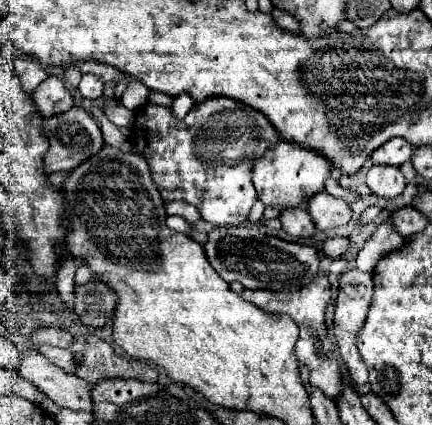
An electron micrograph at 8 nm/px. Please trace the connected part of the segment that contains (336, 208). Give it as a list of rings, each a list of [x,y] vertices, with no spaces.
[[[319,192],[317,196],[313,196],[309,200],[307,210],[309,210],[317,230],[321,230],[321,232],[345,226],[353,216],[351,206],[343,198],[335,198],[329,192]]]

